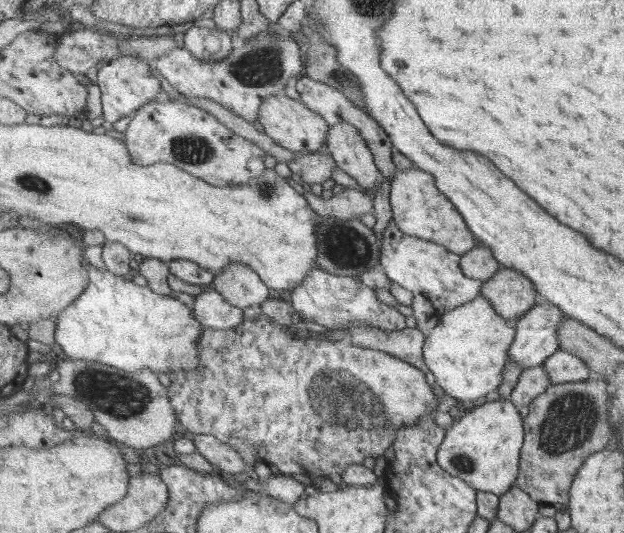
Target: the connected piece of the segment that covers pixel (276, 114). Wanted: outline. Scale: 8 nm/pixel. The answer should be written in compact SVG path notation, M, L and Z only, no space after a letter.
M283 92L266 97L261 111L259 111L259 120L265 129L265 134L292 153L316 153L327 149L331 125L324 121L324 118L319 113L308 108L308 105L304 104L304 102L293 100L284 95Z

